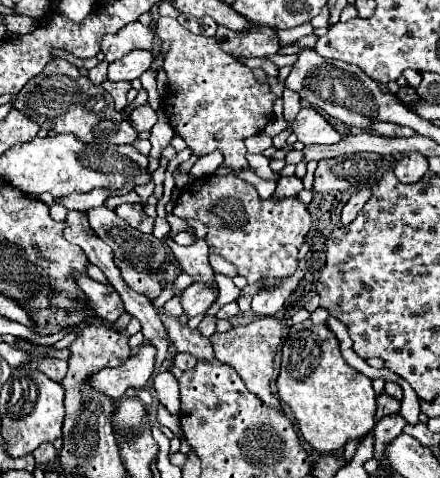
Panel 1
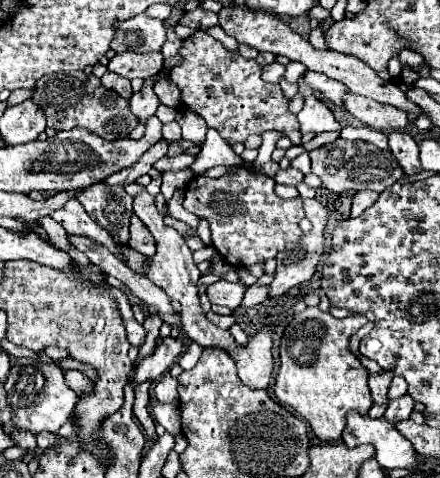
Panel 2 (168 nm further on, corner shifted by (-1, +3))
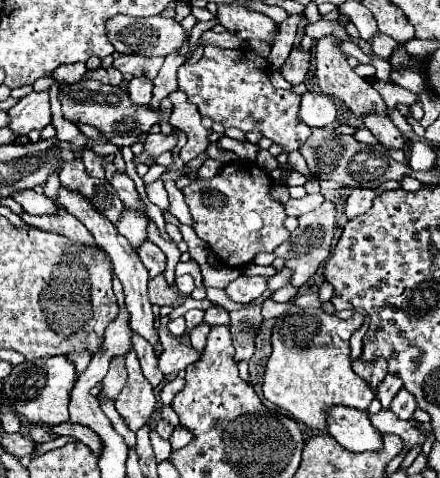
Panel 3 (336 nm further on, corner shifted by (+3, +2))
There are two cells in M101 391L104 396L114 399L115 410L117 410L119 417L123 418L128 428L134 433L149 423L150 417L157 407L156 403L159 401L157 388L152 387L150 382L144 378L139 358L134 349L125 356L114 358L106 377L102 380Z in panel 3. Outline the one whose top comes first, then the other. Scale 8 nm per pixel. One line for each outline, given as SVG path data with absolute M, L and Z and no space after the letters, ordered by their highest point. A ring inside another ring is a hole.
M132 349L123 359L127 370L126 385L114 399L115 410L128 428L136 433L150 421L157 407L157 388L144 378L136 351Z
M124 356L114 358L110 364L108 373L104 380L102 380L102 389L104 396L108 398L116 398L119 391L122 391L122 387L126 385L127 370L123 362Z

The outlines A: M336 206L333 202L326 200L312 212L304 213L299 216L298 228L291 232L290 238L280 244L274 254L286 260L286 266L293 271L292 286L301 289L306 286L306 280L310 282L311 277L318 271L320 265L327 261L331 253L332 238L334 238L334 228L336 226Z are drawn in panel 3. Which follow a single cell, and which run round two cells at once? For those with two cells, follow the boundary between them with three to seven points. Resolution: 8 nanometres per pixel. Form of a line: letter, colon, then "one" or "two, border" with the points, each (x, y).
A: one

